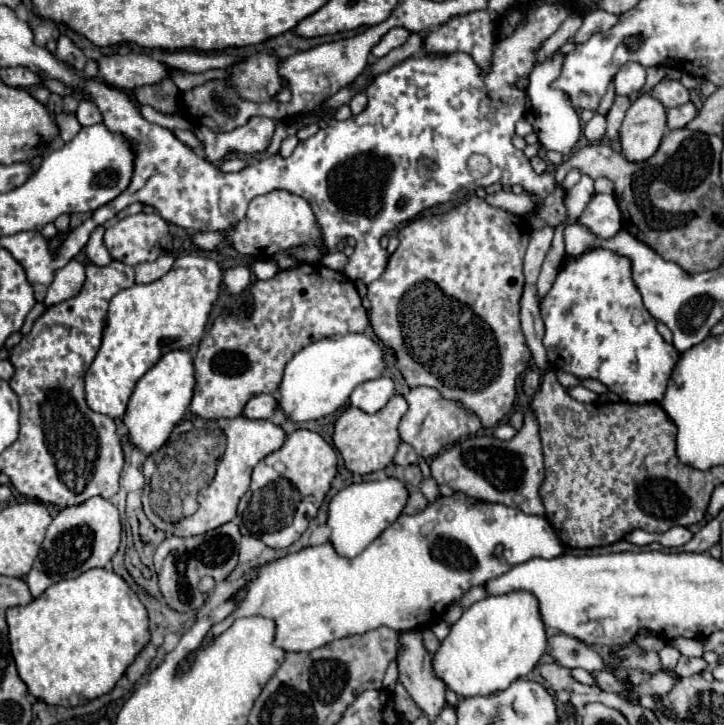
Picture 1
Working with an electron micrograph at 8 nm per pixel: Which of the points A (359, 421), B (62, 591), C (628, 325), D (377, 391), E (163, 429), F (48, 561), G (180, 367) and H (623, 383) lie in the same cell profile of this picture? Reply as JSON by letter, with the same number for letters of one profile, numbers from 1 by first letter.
{"A":1,"B":2,"C":3,"D":4,"E":5,"F":6,"G":5,"H":3}

